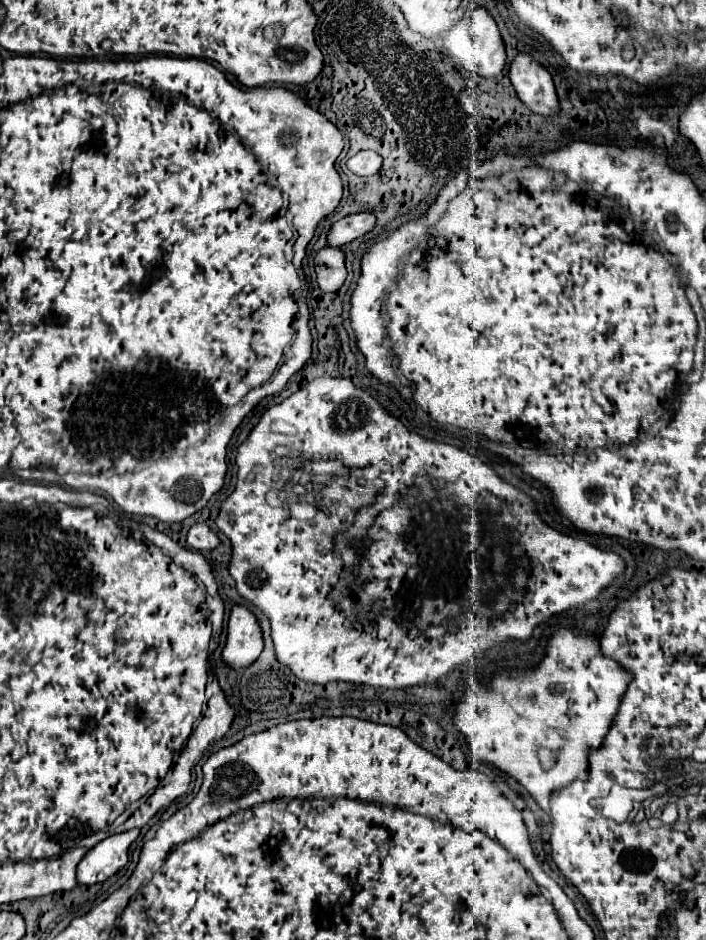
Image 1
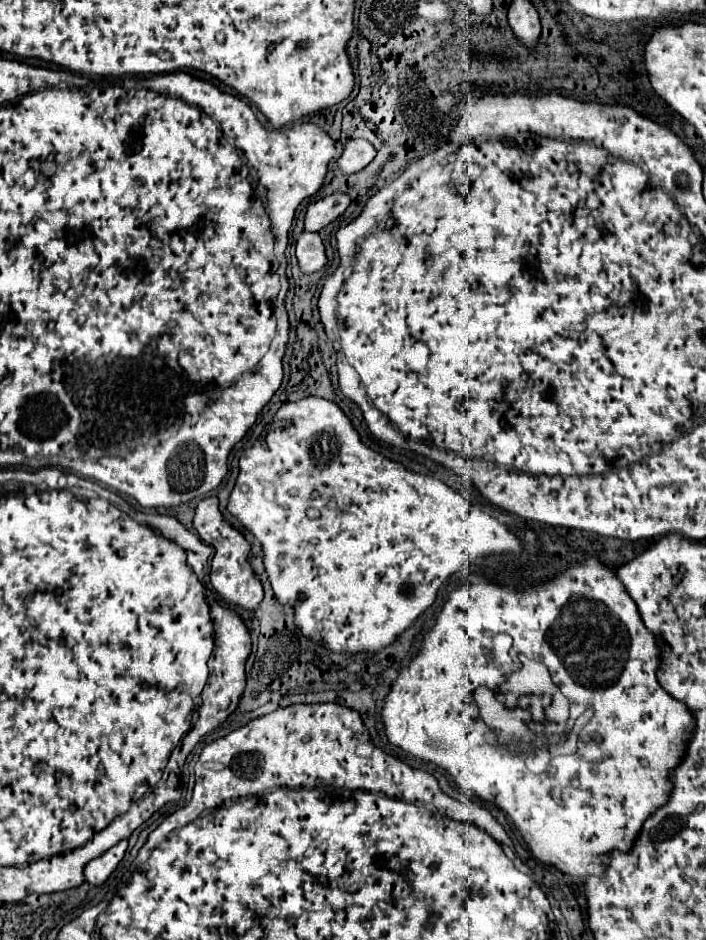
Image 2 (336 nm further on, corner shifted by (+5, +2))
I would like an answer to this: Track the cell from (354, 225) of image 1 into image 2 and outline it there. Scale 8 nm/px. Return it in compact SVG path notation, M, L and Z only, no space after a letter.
M332 193L328 197L322 197L310 203L304 217L304 229L318 233L328 223L338 219L346 211L348 205L350 205L350 197L346 193Z

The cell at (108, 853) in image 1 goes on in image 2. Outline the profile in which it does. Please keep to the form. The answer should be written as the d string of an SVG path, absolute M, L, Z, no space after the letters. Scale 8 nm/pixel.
M120 841L118 845L114 845L112 849L108 849L106 853L102 853L100 857L92 859L86 867L84 867L84 877L88 883L92 885L102 885L110 873L116 869L116 865L122 861L124 857L124 851L126 851L128 843L126 841Z

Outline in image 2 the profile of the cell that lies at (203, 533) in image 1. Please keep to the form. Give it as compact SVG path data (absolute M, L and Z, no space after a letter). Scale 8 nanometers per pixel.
M206 497L198 503L196 507L196 515L194 515L194 529L198 531L198 537L202 541L206 541L208 545L212 545L216 549L214 559L212 559L212 585L214 589L232 605L238 607L246 607L246 609L256 609L258 603L264 597L262 591L262 583L256 577L252 565L248 563L248 553L250 553L250 543L246 541L246 537L234 529L220 513L218 509L218 497Z

